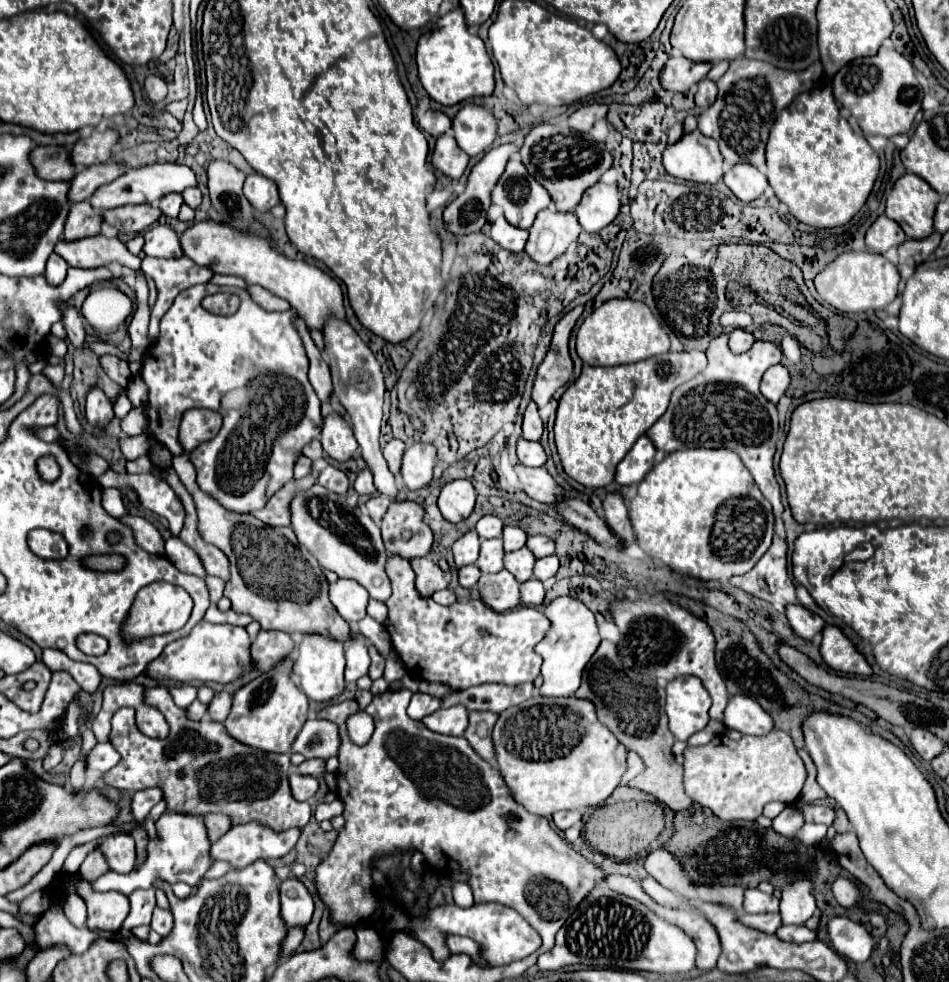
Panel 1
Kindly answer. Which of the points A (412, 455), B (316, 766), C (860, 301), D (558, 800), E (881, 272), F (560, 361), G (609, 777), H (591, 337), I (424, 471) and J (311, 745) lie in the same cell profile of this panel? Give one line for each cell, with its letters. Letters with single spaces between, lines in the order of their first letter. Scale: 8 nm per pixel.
A I
B
C E
D G
F
H
J

